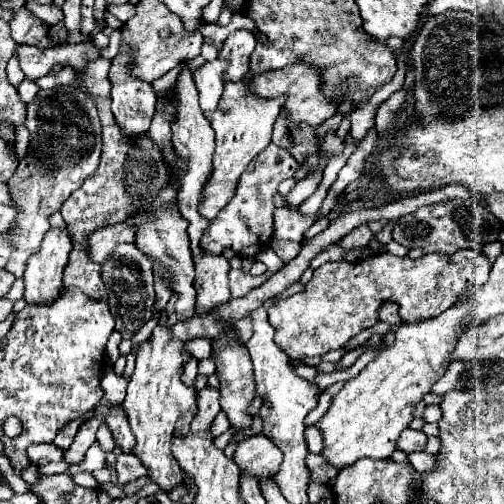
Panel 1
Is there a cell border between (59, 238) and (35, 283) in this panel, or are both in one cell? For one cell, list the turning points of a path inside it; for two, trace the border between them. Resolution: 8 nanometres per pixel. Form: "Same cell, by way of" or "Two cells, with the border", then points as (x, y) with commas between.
Same cell, by way of (43, 260)

